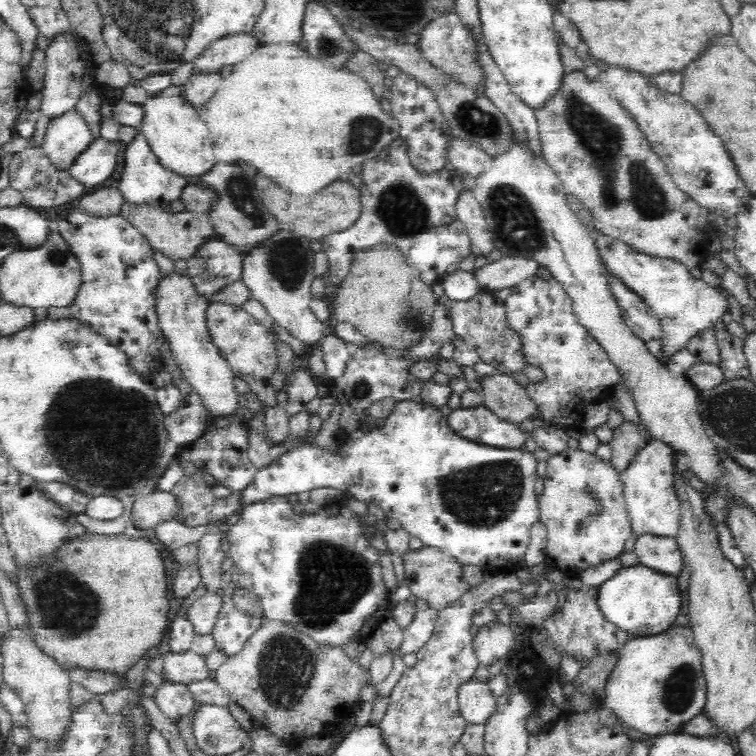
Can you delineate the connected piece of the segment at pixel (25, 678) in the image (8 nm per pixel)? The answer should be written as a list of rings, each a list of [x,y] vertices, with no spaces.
[[[12,631],[1,637],[3,656],[3,680],[19,694],[27,714],[27,727],[38,743],[44,745],[48,752],[55,753],[61,749],[64,741],[70,737],[73,723],[73,706],[71,705],[71,678],[67,670],[44,654],[30,639],[18,631]]]

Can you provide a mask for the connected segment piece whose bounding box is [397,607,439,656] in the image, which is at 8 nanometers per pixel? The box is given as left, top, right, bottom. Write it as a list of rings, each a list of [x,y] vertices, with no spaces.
[[[428,607],[426,610],[416,611],[412,624],[408,626],[408,630],[404,631],[402,644],[397,648],[400,656],[412,654],[418,648],[422,648],[430,634],[436,626],[439,617],[439,611]]]

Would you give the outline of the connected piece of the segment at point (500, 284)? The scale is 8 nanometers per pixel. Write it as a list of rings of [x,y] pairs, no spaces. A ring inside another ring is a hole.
[[[496,255],[493,260],[474,271],[483,290],[494,292],[511,288],[517,282],[536,274],[541,264],[529,256]]]

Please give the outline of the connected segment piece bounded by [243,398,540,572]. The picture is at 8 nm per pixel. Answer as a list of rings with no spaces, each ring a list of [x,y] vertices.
[[[411,398],[397,401],[396,406],[392,407],[392,412],[384,418],[384,422],[380,422],[380,428],[377,425],[363,426],[360,424],[356,426],[356,430],[353,432],[341,432],[337,439],[336,446],[328,450],[328,448],[320,448],[316,444],[315,438],[301,438],[297,446],[288,449],[288,452],[284,452],[282,456],[274,458],[274,461],[266,468],[257,471],[252,482],[243,489],[245,504],[272,497],[285,497],[288,494],[298,495],[300,492],[310,492],[310,490],[327,489],[330,491],[336,488],[336,490],[342,490],[344,494],[348,494],[350,500],[358,500],[358,502],[365,502],[366,504],[378,504],[388,518],[399,521],[401,527],[408,531],[410,537],[417,536],[426,547],[445,549],[462,564],[474,564],[474,566],[480,566],[486,572],[492,570],[492,568],[506,569],[509,565],[518,564],[525,558],[531,539],[531,526],[534,522],[540,520],[539,502],[534,492],[534,486],[536,486],[536,480],[538,480],[538,477],[536,477],[537,460],[532,453],[520,450],[496,449],[466,439],[451,428],[449,415],[442,414],[438,408],[427,402],[414,402]]]

